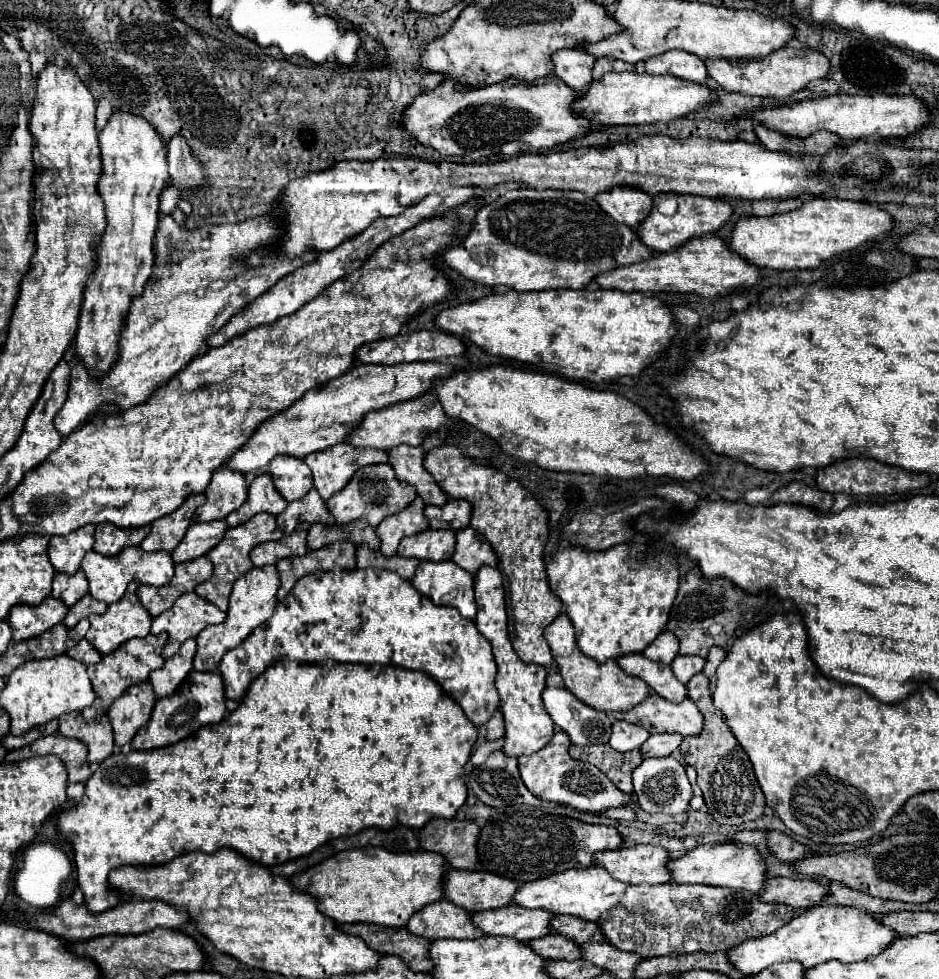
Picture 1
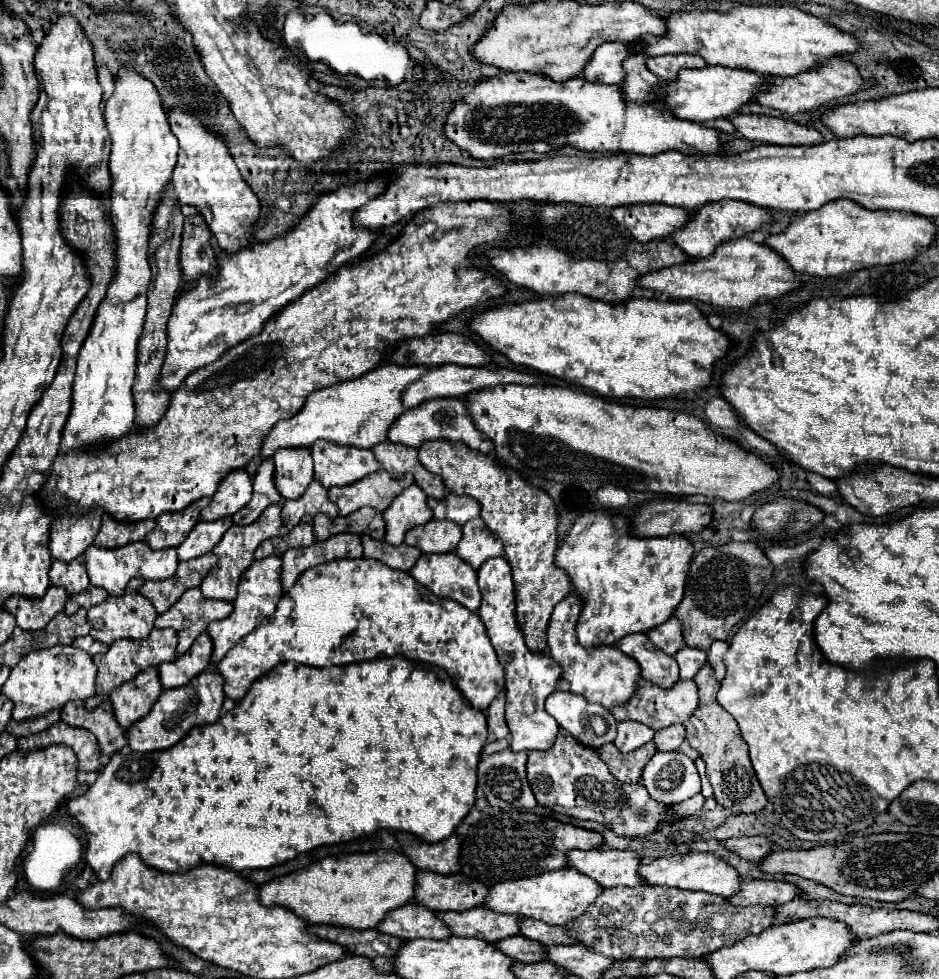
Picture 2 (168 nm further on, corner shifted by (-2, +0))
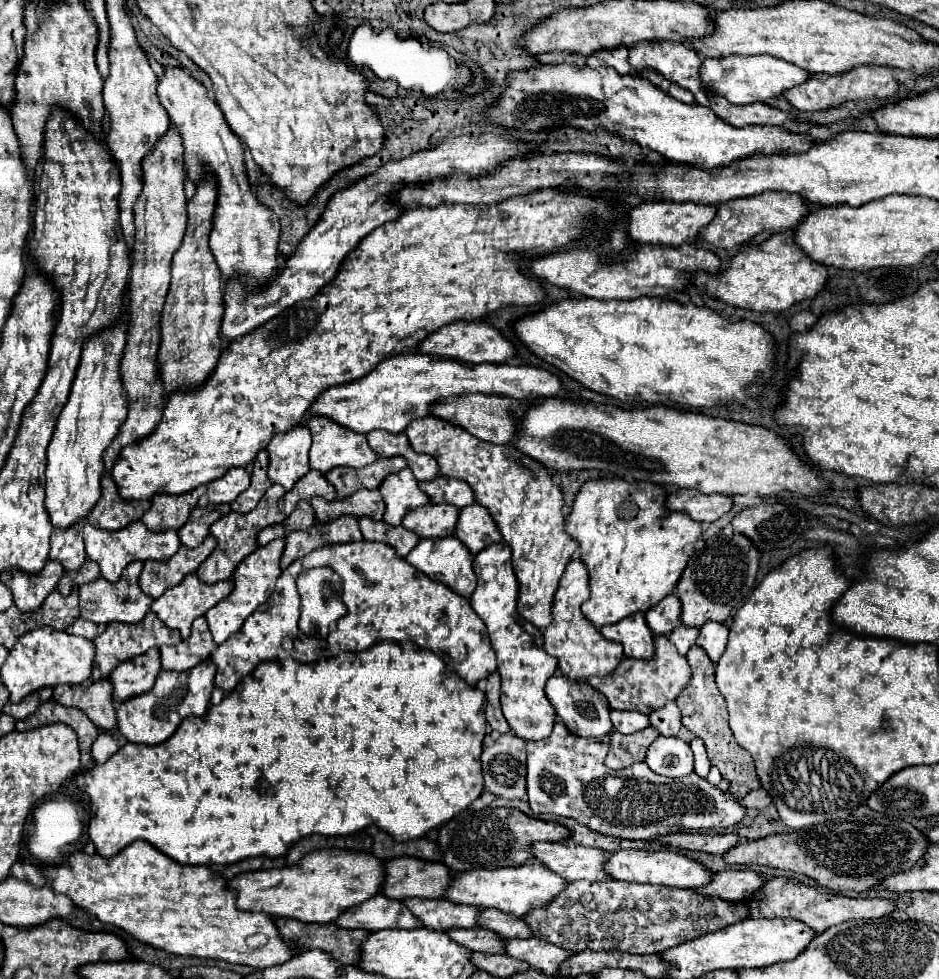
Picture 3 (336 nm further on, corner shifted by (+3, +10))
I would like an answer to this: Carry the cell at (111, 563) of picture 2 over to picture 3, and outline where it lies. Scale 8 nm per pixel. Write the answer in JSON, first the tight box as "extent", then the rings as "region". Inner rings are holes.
{"extent":[83,520,181,582],"region":[[[137,520],[135,524],[129,524],[129,528],[123,530],[101,530],[95,528],[91,524],[85,524],[83,528],[83,538],[85,538],[85,550],[87,550],[87,558],[95,560],[101,568],[101,576],[109,582],[117,582],[123,568],[129,562],[135,560],[169,560],[181,546],[177,530],[159,530],[153,532],[149,528],[145,528],[145,524],[141,520]]]}

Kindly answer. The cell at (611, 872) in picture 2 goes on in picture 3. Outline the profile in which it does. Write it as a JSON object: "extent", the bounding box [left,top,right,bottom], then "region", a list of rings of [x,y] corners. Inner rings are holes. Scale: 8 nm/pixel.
{"extent":[529,842,609,882],"region":[[[535,842],[529,846],[533,856],[551,872],[563,876],[563,880],[591,880],[599,882],[609,878],[603,872],[603,860],[609,858],[607,852],[599,848],[579,846],[573,842]]]}

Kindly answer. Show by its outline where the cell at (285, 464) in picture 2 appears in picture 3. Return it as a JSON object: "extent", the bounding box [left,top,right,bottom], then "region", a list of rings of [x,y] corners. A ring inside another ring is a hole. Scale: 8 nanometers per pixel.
{"extent":[267,424,311,490],"region":[[[305,424],[291,428],[289,432],[277,434],[267,446],[269,452],[269,478],[291,490],[295,482],[307,474],[309,468],[311,432]]]}

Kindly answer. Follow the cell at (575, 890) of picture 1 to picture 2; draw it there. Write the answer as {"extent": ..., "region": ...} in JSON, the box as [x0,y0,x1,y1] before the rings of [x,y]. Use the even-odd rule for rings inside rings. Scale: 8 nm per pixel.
{"extent":[486,868,604,924],"region":[[[560,868],[554,872],[544,872],[532,878],[518,878],[512,882],[500,882],[490,888],[486,906],[502,914],[520,914],[526,918],[542,920],[546,924],[568,924],[582,916],[592,904],[596,904],[604,886],[594,882],[590,876],[574,870]]]}

